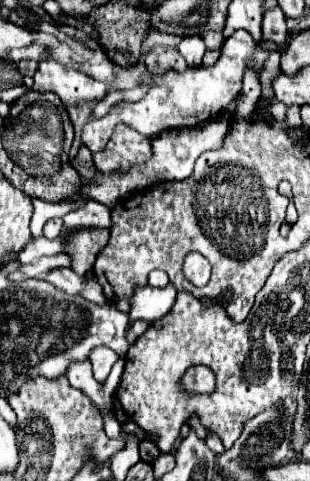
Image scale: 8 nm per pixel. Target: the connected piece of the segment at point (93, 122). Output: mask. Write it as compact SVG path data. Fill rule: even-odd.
M239 29L235 31L231 37L225 39L223 43L223 53L219 57L219 61L213 67L187 67L183 73L177 71L165 71L161 75L151 75L151 73L143 73L141 83L153 83L153 87L147 91L147 95L141 101L119 101L105 117L95 119L89 117L89 121L83 127L81 133L81 141L83 145L89 147L91 153L103 151L103 147L107 145L113 127L123 123L135 131L139 131L141 135L159 135L161 131L167 129L179 129L179 127L195 127L195 123L203 123L207 119L213 119L215 115L221 115L221 111L237 97L239 89L241 89L241 79L243 79L243 71L245 71L245 57L247 55L255 55L255 71L261 71L263 61L269 57L269 51L263 51L255 45L253 37Z

